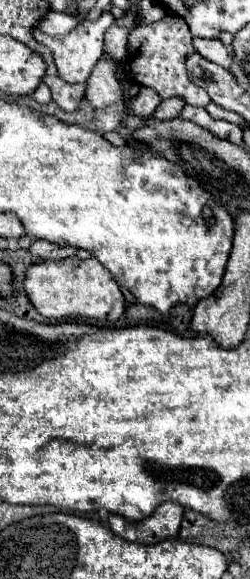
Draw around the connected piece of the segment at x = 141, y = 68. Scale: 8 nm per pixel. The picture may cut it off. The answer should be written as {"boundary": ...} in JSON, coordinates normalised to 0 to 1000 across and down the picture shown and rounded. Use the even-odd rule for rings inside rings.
{"boundary":[[[664,28],[640,38],[544,45],[512,62],[512,86],[520,86],[520,97],[496,104],[496,114],[512,114],[512,131],[536,142],[616,152],[648,166],[648,173],[680,166],[720,166],[776,183],[840,180],[832,159],[768,145],[736,121],[736,104],[760,90],[776,90],[776,79],[768,79],[760,48],[728,31]]]}

